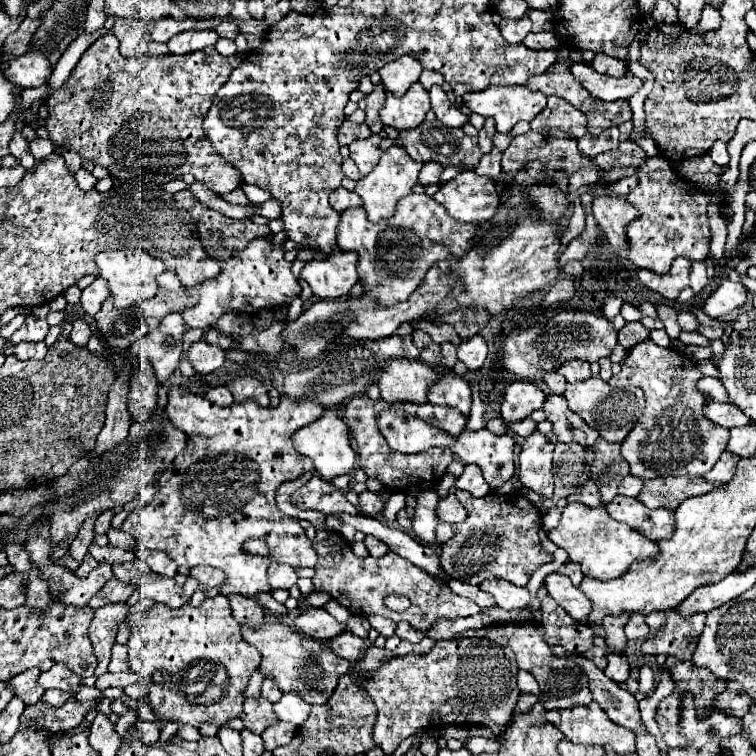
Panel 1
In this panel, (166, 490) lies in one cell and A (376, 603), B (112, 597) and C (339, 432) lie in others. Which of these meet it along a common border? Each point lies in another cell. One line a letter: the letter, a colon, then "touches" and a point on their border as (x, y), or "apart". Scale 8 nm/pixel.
A: touches (316, 553)
B: apart
C: touches (296, 449)

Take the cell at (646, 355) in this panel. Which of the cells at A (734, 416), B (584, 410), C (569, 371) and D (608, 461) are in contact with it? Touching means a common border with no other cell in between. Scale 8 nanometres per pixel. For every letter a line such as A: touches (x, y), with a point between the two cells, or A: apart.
A: touches (710, 419)
B: touches (644, 404)
C: apart
D: touches (624, 458)

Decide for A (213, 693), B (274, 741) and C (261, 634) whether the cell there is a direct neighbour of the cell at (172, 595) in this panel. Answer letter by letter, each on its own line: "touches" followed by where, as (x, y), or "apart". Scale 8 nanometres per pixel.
A: touches (172, 607)
B: apart
C: apart

